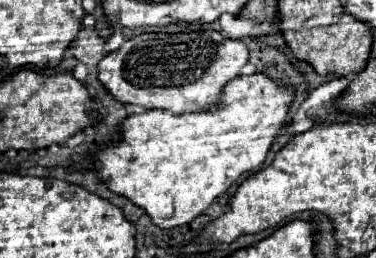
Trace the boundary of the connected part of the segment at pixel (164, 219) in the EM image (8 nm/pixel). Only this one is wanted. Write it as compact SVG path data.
M256 72L230 80L218 104L204 112L170 114L162 110L148 110L142 114L132 114L122 122L120 140L112 142L106 150L96 154L96 170L112 192L130 198L152 218L156 226L164 230L184 226L200 216L242 174L258 170L264 164L272 142L286 126L294 94L296 92L292 86Z

